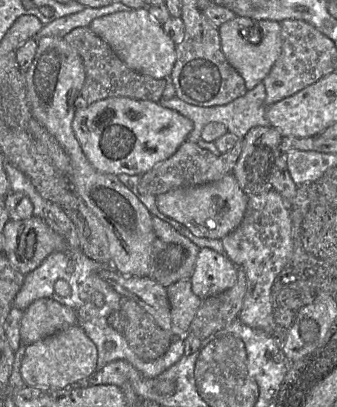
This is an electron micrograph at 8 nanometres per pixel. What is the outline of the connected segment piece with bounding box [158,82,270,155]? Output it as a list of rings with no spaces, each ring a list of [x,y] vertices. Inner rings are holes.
[[[261,82],[258,85],[256,85],[253,89],[247,90],[245,95],[225,105],[210,107],[196,106],[181,100],[177,96],[171,99],[161,99],[158,102],[166,108],[179,112],[180,114],[189,118],[193,122],[193,129],[188,136],[189,141],[198,143],[201,148],[209,150],[214,155],[220,155],[221,153],[217,149],[215,142],[206,142],[201,138],[203,128],[208,123],[221,122],[226,126],[230,133],[234,134],[238,139],[243,140],[248,131],[253,127],[270,126],[266,118],[266,110],[268,107],[265,105],[265,98],[266,89],[264,84]]]

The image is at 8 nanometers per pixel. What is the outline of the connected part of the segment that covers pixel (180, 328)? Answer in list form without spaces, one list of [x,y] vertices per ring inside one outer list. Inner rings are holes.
[[[182,279],[166,287],[170,304],[172,333],[184,337],[189,330],[203,299],[192,291],[190,279]]]

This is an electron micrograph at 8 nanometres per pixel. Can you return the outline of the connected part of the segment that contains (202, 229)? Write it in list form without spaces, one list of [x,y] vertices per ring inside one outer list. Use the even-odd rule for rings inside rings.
[[[228,173],[215,182],[172,189],[157,195],[155,200],[161,213],[185,225],[195,236],[221,240],[242,222],[248,196],[240,188],[234,174]]]

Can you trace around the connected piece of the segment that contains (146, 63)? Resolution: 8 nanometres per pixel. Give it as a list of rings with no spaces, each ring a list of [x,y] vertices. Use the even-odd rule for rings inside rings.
[[[147,8],[131,9],[104,15],[94,19],[88,27],[106,41],[117,56],[132,70],[156,79],[169,79],[176,61],[176,44],[164,32],[162,25],[151,17]]]

